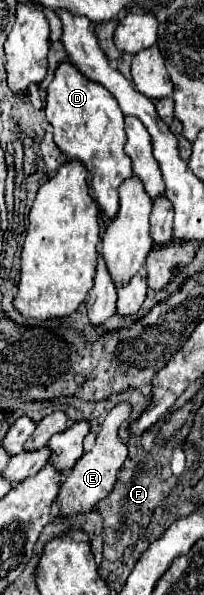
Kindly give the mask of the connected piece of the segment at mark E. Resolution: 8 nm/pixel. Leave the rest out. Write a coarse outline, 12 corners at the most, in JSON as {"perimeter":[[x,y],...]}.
{"perimeter":[[129,402],[105,418],[95,446],[61,480],[61,514],[89,512],[127,458],[119,426]]}

